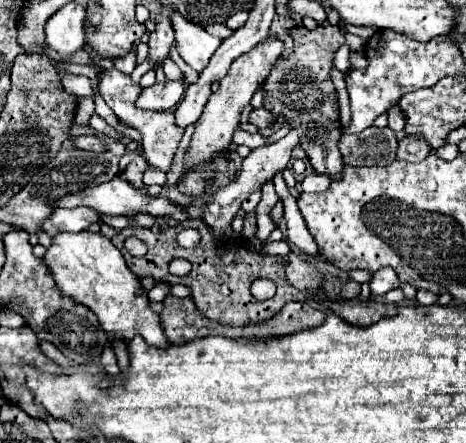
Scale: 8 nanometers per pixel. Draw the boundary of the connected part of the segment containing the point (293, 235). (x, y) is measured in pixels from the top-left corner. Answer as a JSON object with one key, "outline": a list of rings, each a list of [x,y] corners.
{"outline":[[[279,171],[273,179],[275,183],[275,191],[285,207],[285,239],[289,245],[293,245],[295,249],[303,251],[305,255],[317,255],[317,245],[311,237],[311,233],[307,231],[307,225],[297,209],[297,203],[295,203],[295,197],[289,193],[287,185],[285,185],[285,179],[283,179],[283,171]]]}

